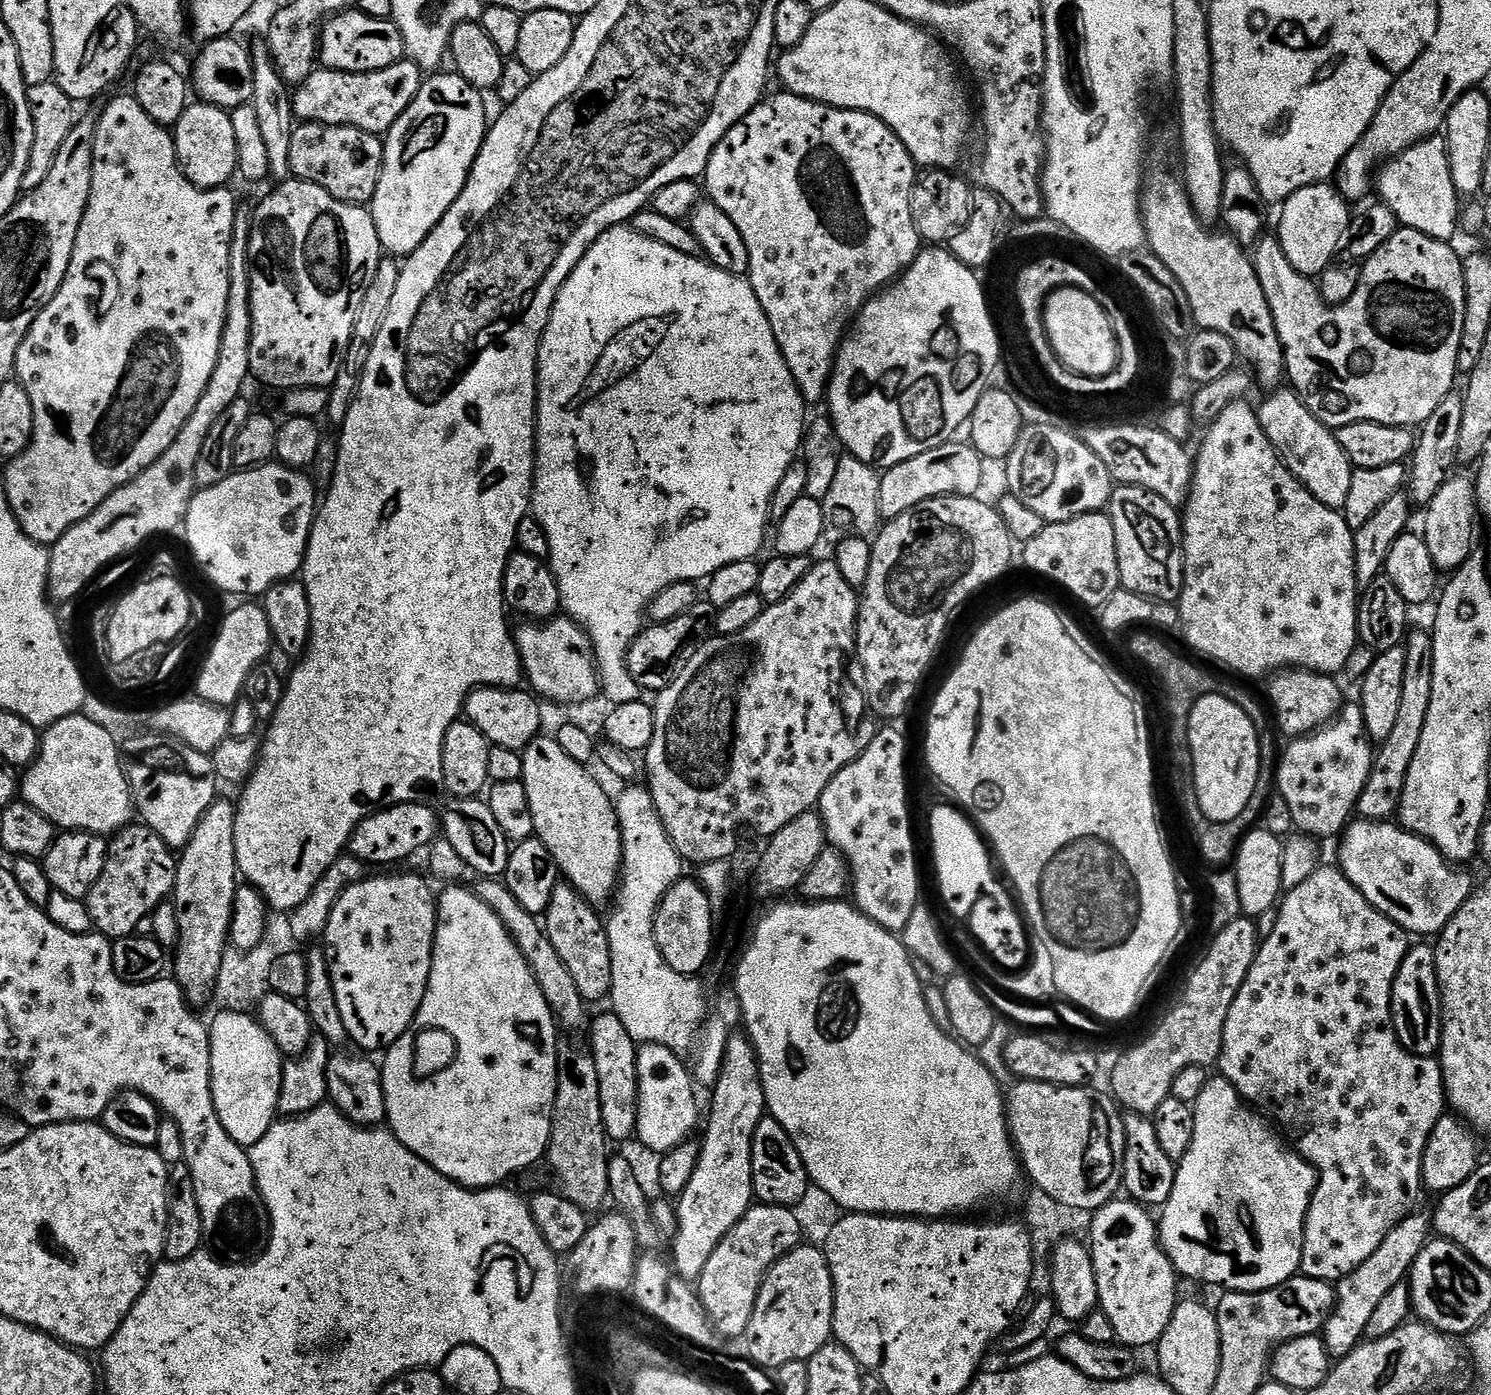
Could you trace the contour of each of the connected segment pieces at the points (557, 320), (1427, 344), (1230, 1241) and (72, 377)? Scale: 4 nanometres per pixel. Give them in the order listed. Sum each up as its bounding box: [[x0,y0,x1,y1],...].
[[530,226,806,705],[1251,227,1462,428],[1158,1076,1316,1292],[2,94,236,546]]

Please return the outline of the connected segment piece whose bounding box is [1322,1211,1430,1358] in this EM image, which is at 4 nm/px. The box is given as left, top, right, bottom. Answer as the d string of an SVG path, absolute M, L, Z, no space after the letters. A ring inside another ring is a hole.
M1414 1212L1405 1215L1400 1223L1385 1234L1378 1250L1374 1250L1374 1254L1370 1254L1370 1258L1366 1258L1362 1266L1358 1266L1350 1275L1335 1285L1334 1303L1322 1327L1322 1339L1329 1357L1345 1356L1361 1343L1366 1322L1370 1320L1370 1314L1374 1312L1378 1302L1382 1302L1384 1295L1405 1279L1406 1273L1416 1260L1416 1255L1428 1243L1430 1239L1429 1217L1427 1215L1424 1217L1420 1212Z

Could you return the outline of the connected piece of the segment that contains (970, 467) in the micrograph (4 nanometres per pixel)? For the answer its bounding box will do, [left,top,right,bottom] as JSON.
[878,442,985,521]

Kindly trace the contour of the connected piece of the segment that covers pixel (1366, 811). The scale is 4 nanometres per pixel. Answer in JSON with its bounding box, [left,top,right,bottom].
[1354,631,1430,822]

